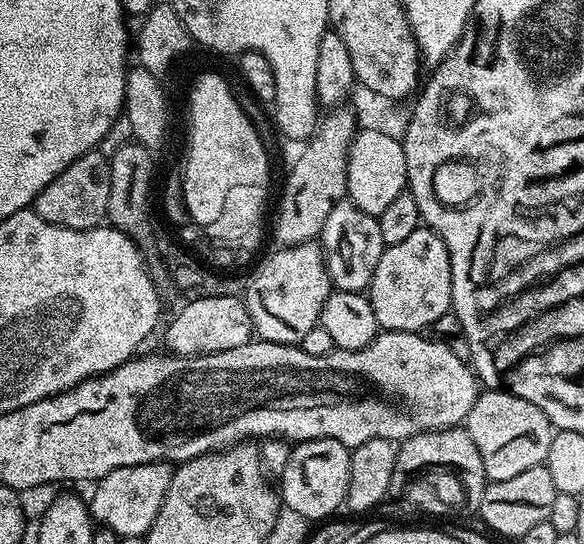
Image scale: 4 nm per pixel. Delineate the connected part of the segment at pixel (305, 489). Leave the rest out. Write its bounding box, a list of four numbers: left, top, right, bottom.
[278,437,351,523]

